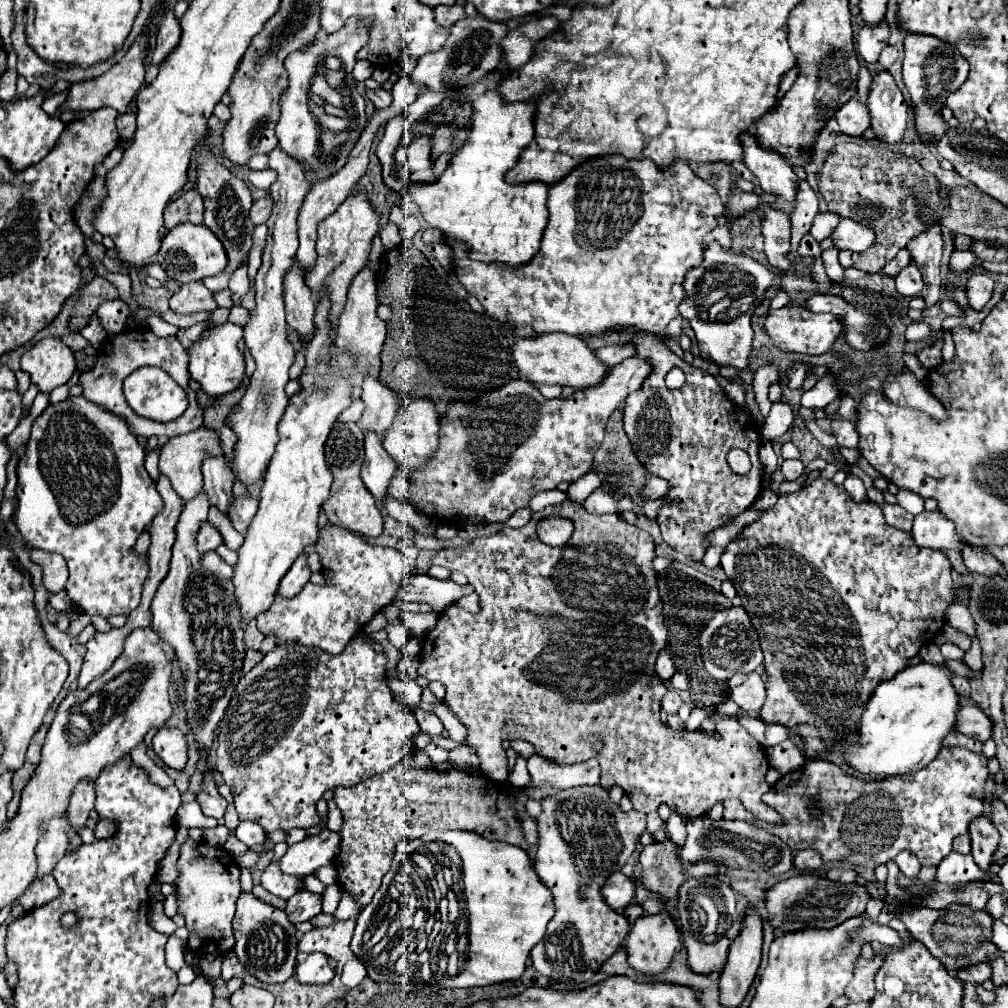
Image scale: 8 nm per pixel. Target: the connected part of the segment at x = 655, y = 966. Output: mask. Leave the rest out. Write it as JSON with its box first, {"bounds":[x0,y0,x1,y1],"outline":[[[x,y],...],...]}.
{"bounds":[626,912,680,976],"outline":[[[660,912],[660,914],[644,914],[640,916],[630,934],[628,934],[628,940],[626,940],[626,952],[628,952],[628,964],[638,972],[638,974],[644,974],[644,976],[654,976],[654,974],[660,974],[664,972],[674,956],[680,952],[680,932],[678,932],[678,926],[674,924],[674,920],[666,914],[666,912]]]}

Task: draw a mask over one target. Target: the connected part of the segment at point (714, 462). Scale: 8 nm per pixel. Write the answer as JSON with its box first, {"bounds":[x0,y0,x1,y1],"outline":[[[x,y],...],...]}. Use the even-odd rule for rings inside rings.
{"bounds":[624,332,764,560],"outline":[[[636,332],[634,346],[638,348],[638,356],[646,356],[654,364],[654,372],[638,392],[626,398],[624,430],[646,472],[668,480],[668,492],[662,498],[664,506],[658,510],[658,526],[664,542],[694,560],[702,560],[706,534],[750,508],[762,492],[764,468],[758,456],[758,424],[742,406],[728,402],[714,376],[676,358],[654,334]],[[676,366],[684,368],[686,382],[682,388],[672,390],[664,384],[664,378]],[[732,448],[742,448],[750,456],[750,472],[734,474],[728,468],[726,454]],[[676,498],[680,502],[670,504]]]}

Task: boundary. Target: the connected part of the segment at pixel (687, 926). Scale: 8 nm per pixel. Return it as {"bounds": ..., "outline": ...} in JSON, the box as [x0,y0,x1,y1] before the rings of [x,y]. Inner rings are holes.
{"bounds":[680,908,732,974],"outline":[[[680,908],[682,912],[682,934],[688,948],[688,964],[698,974],[712,974],[722,972],[728,958],[728,948],[732,944],[732,938],[726,934],[718,934],[712,944],[706,944],[702,940],[702,932],[694,928],[694,920],[688,912],[688,908]]]}

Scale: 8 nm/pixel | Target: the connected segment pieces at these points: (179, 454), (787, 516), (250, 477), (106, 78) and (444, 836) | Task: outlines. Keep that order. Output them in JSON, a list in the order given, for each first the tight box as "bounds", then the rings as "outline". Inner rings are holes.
[{"bounds":[158,428,222,502],"outline":[[[198,428],[198,430],[190,432],[190,434],[182,434],[178,438],[168,440],[162,446],[162,450],[160,450],[158,468],[160,468],[160,474],[170,478],[172,488],[176,490],[176,494],[184,502],[188,502],[188,500],[192,500],[202,490],[202,472],[200,472],[202,460],[206,456],[220,456],[220,454],[222,454],[222,450],[220,450],[218,434],[214,430],[208,430],[208,428]]]},{"bounds":[722,478,954,760],"outline":[[[814,478],[802,490],[780,496],[778,502],[770,510],[766,510],[758,522],[746,526],[740,532],[740,536],[726,546],[726,552],[722,554],[722,568],[728,576],[728,580],[734,584],[738,596],[742,598],[742,608],[752,618],[752,624],[760,636],[760,646],[764,652],[764,666],[766,666],[766,676],[768,676],[766,678],[768,698],[766,698],[764,706],[760,708],[758,718],[764,724],[782,724],[782,726],[794,730],[796,734],[800,734],[800,738],[806,744],[806,760],[812,760],[822,750],[826,750],[828,744],[832,742],[832,738],[846,738],[846,736],[856,734],[856,732],[848,732],[848,728],[858,726],[862,708],[866,706],[866,700],[872,696],[874,688],[880,682],[896,676],[898,670],[906,668],[908,660],[914,658],[926,642],[934,640],[934,636],[946,622],[946,608],[954,600],[952,566],[950,566],[948,558],[944,556],[944,552],[932,550],[932,548],[918,548],[914,544],[914,538],[908,532],[896,530],[886,524],[882,508],[876,502],[870,502],[870,500],[854,502],[852,496],[844,490],[844,486],[838,486],[826,478]],[[804,670],[816,670],[816,676],[806,678]],[[836,704],[848,704],[846,712],[836,714]]]},{"bounds":[230,148,310,484],"outline":[[[274,148],[268,154],[268,168],[278,174],[278,180],[270,186],[270,194],[274,196],[274,210],[268,224],[268,244],[262,256],[262,266],[256,274],[256,308],[250,312],[248,324],[244,326],[244,340],[246,346],[256,360],[256,370],[250,378],[250,386],[244,394],[244,398],[236,404],[236,410],[230,414],[232,430],[238,434],[236,444],[236,478],[240,478],[244,484],[256,482],[262,472],[266,470],[276,442],[278,442],[278,422],[282,420],[282,414],[288,406],[288,396],[284,392],[284,386],[288,382],[288,370],[294,362],[294,348],[286,338],[286,320],[284,320],[284,274],[292,264],[292,256],[296,256],[298,250],[298,212],[302,208],[302,202],[310,190],[310,182],[304,176],[304,170],[298,162],[294,162],[282,148]]]},{"bounds":[60,32,148,114],"outline":[[[146,32],[136,40],[136,44],[126,52],[126,56],[114,64],[106,74],[102,74],[98,80],[90,80],[90,82],[82,82],[82,84],[72,84],[66,102],[60,106],[62,112],[94,112],[98,108],[110,106],[116,108],[120,114],[126,112],[130,100],[136,96],[136,92],[142,88],[144,84],[144,72],[146,72],[146,60],[148,56],[148,46],[146,46]]]},{"bounds":[422,830,554,988],"outline":[[[446,830],[437,833],[430,832],[422,836],[438,842],[452,844],[458,848],[462,856],[462,882],[464,882],[464,898],[468,912],[468,958],[466,968],[458,976],[446,976],[442,980],[444,988],[470,988],[470,986],[488,986],[508,980],[518,980],[524,972],[530,950],[542,940],[546,934],[546,924],[554,916],[554,904],[550,890],[538,880],[538,874],[530,868],[530,858],[522,848],[502,844],[496,840],[486,840],[474,832],[464,830]]]}]

